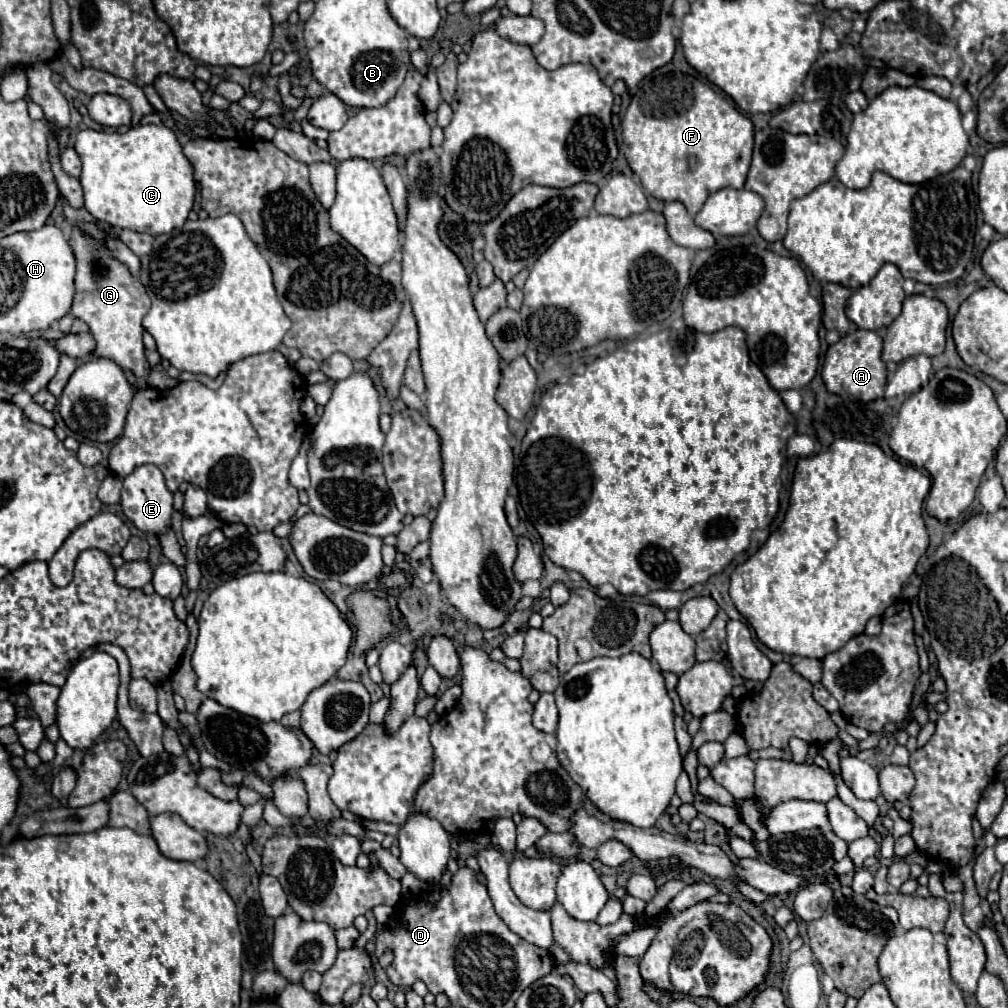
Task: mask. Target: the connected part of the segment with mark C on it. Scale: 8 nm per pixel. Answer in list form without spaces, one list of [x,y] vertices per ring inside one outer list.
[[[140,125],[128,129],[126,133],[84,129],[76,135],[74,149],[82,161],[80,183],[84,189],[84,205],[98,221],[106,221],[116,229],[132,229],[150,235],[160,235],[182,227],[188,219],[196,193],[192,165],[184,157],[176,135],[166,125]]]

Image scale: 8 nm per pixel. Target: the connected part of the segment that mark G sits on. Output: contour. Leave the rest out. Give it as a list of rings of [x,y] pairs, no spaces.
[[[76,225],[70,235],[70,247],[76,257],[76,295],[72,315],[90,325],[90,333],[98,343],[94,351],[96,355],[108,357],[120,367],[130,369],[138,377],[138,387],[146,387],[146,375],[150,371],[142,345],[142,317],[150,309],[146,289],[138,279],[134,279],[122,261],[112,257],[106,239],[94,239]]]

